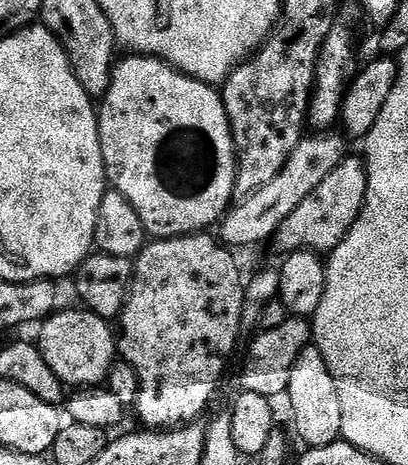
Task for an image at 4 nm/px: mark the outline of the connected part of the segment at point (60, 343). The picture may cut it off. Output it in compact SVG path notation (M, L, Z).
M65 307L59 308L57 311L50 314L45 321L41 322L40 329L42 334L36 337L36 344L41 349L44 359L48 359L48 367L52 367L52 371L56 371L56 375L62 380L62 384L67 387L98 387L106 380L106 376L110 374L110 368L114 366L116 360L116 333L112 328L111 322L105 321L103 317L97 317L95 313L91 313L89 309L85 307L77 307L78 309L65 309Z

